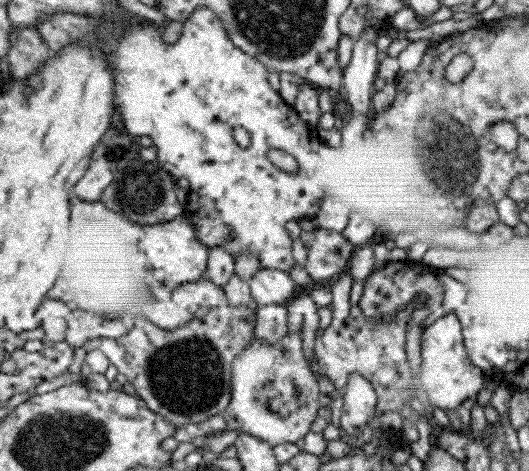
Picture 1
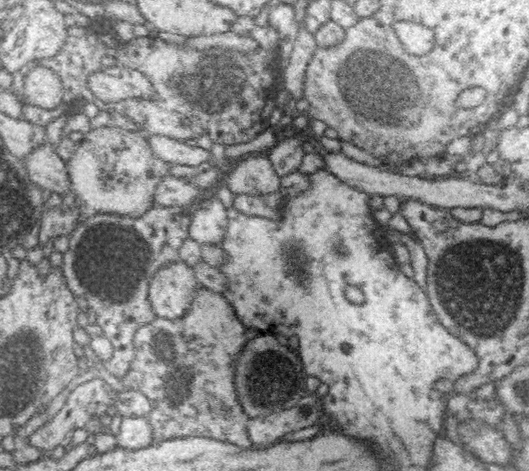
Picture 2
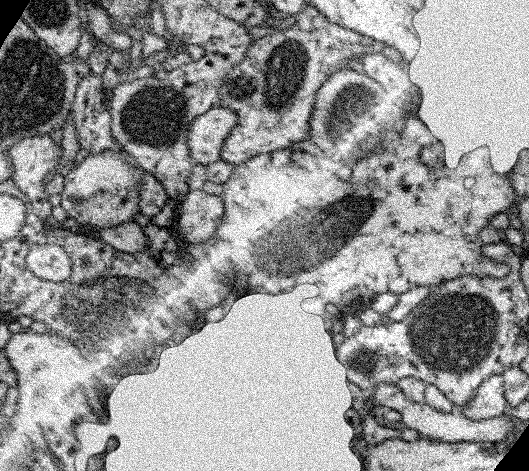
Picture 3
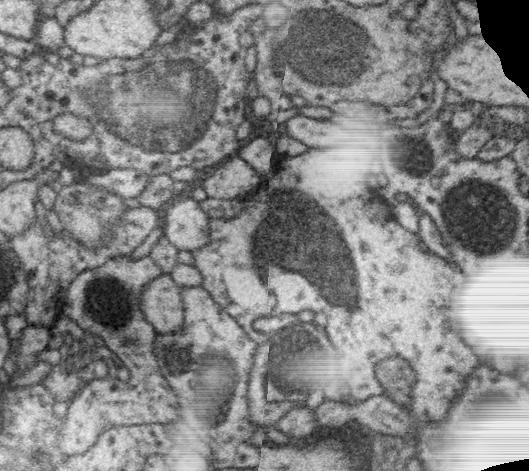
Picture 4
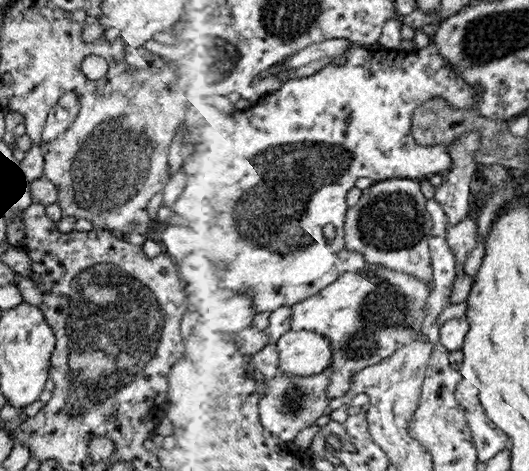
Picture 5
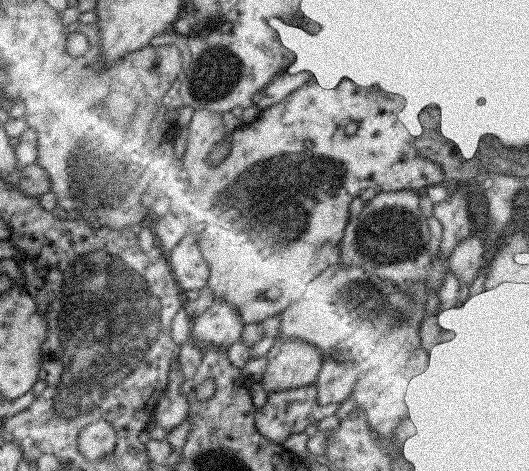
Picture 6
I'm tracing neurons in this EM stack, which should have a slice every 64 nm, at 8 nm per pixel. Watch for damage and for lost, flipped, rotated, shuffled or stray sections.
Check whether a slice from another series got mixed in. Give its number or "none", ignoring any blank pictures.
none

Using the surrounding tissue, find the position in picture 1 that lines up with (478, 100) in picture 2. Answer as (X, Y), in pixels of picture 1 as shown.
(461, 60)

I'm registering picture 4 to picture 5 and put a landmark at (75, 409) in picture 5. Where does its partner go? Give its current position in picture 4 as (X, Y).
(68, 87)

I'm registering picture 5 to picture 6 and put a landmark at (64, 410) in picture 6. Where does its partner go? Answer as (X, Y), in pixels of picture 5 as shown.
(67, 422)

